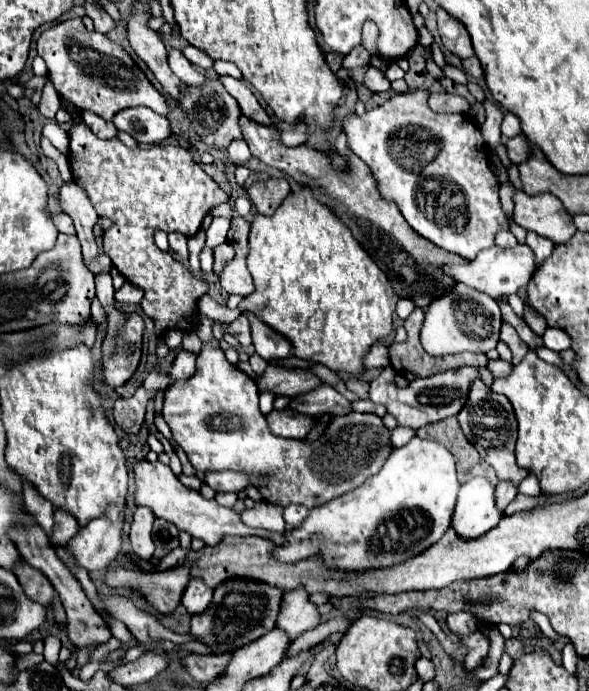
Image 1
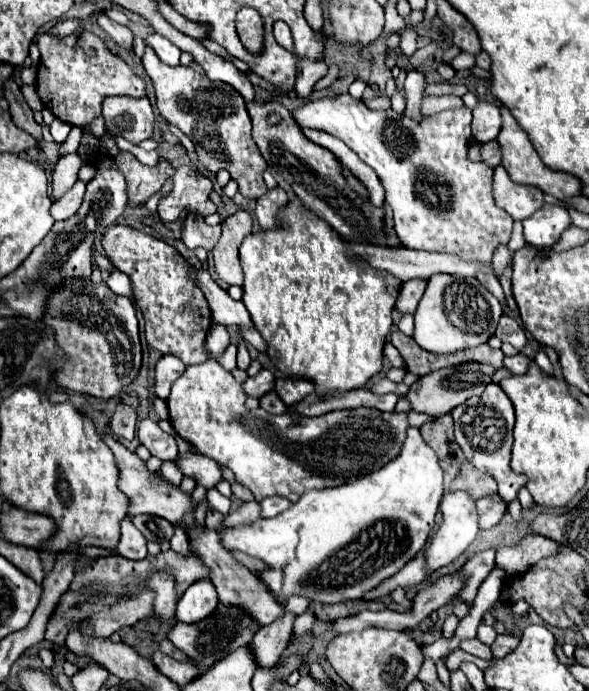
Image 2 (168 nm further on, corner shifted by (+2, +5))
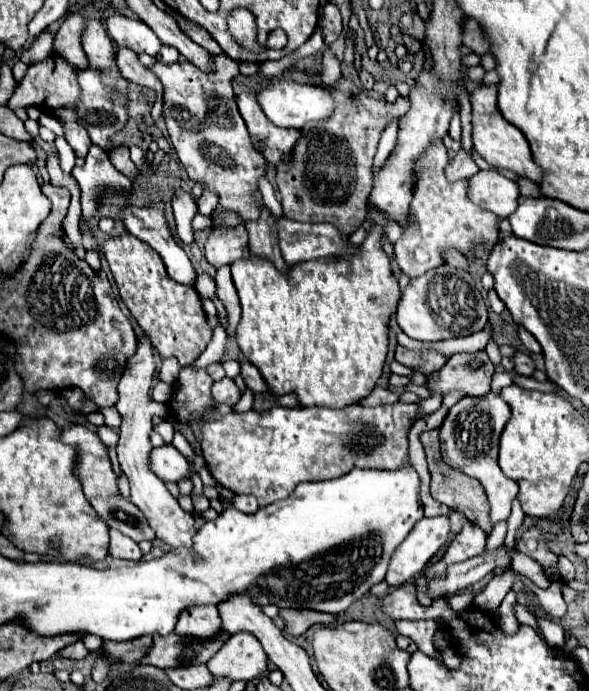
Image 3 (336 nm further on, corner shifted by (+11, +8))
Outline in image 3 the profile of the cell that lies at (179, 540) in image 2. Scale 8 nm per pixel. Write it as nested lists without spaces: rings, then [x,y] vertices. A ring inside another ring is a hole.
[[[192,606],[184,610],[176,624],[176,634],[198,640],[212,640],[220,636],[222,622],[216,606]]]

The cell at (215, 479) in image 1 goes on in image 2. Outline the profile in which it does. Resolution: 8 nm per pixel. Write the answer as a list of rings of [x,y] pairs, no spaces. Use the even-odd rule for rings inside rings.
[[[199,453],[179,455],[175,463],[183,471],[183,475],[193,477],[197,481],[197,485],[203,485],[207,489],[213,489],[213,487],[217,487],[219,481],[223,481],[221,465],[205,455],[199,455]]]

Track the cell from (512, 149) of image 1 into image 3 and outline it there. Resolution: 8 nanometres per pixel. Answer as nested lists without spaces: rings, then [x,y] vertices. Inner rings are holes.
[[[458,150],[456,156],[446,166],[446,178],[448,180],[462,180],[462,178],[468,178],[476,172],[478,172],[476,162],[464,150]]]

